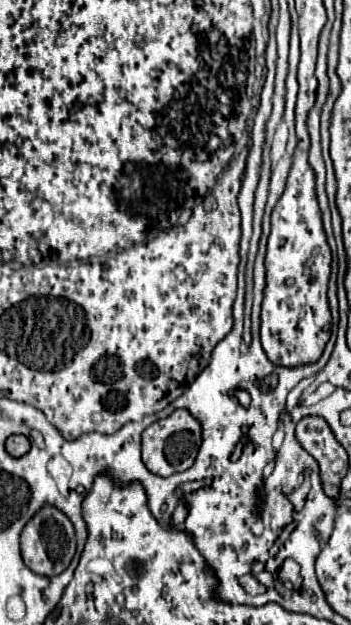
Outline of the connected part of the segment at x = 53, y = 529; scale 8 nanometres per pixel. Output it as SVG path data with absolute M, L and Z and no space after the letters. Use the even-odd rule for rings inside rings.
M44 505L22 529L20 533L20 549L22 549L22 559L28 569L32 569L38 575L60 575L68 563L74 557L76 551L76 533L72 521L56 507Z

